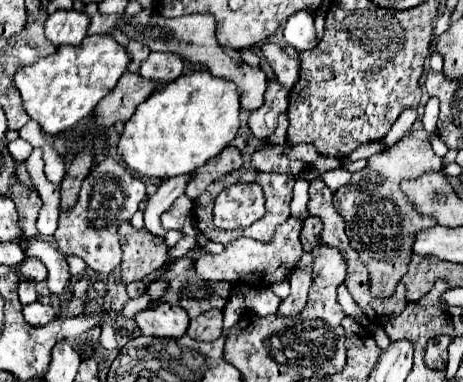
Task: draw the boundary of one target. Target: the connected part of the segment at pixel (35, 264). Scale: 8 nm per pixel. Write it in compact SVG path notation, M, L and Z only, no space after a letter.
M26 258L22 264L20 264L20 276L28 282L42 282L46 280L46 266L34 258Z

